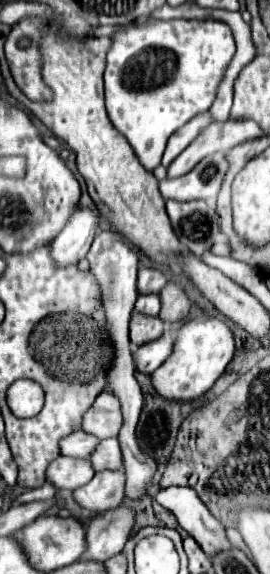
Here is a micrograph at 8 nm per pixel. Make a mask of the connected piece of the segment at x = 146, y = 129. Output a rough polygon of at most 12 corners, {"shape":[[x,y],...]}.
{"shape":[[216,20],[112,36],[112,124],[154,170],[236,52]]}

